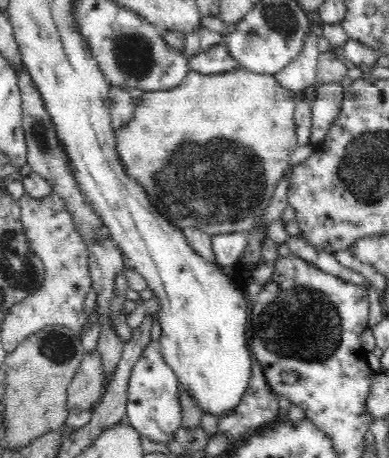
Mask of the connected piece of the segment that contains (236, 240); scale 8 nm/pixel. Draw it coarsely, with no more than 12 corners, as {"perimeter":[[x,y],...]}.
{"perimeter":[[249,232],[212,235],[218,266],[239,266]]}

